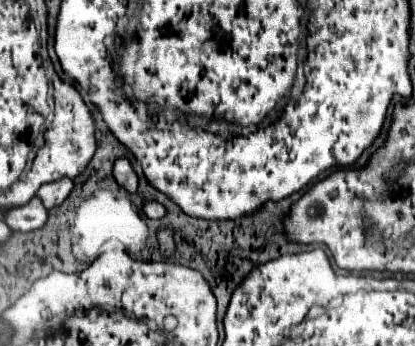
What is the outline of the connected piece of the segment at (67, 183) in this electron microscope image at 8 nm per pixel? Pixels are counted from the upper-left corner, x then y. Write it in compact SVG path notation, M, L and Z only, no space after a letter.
M60 179L58 183L46 183L40 187L36 197L44 203L46 209L52 209L60 205L72 191L72 181L70 179Z

